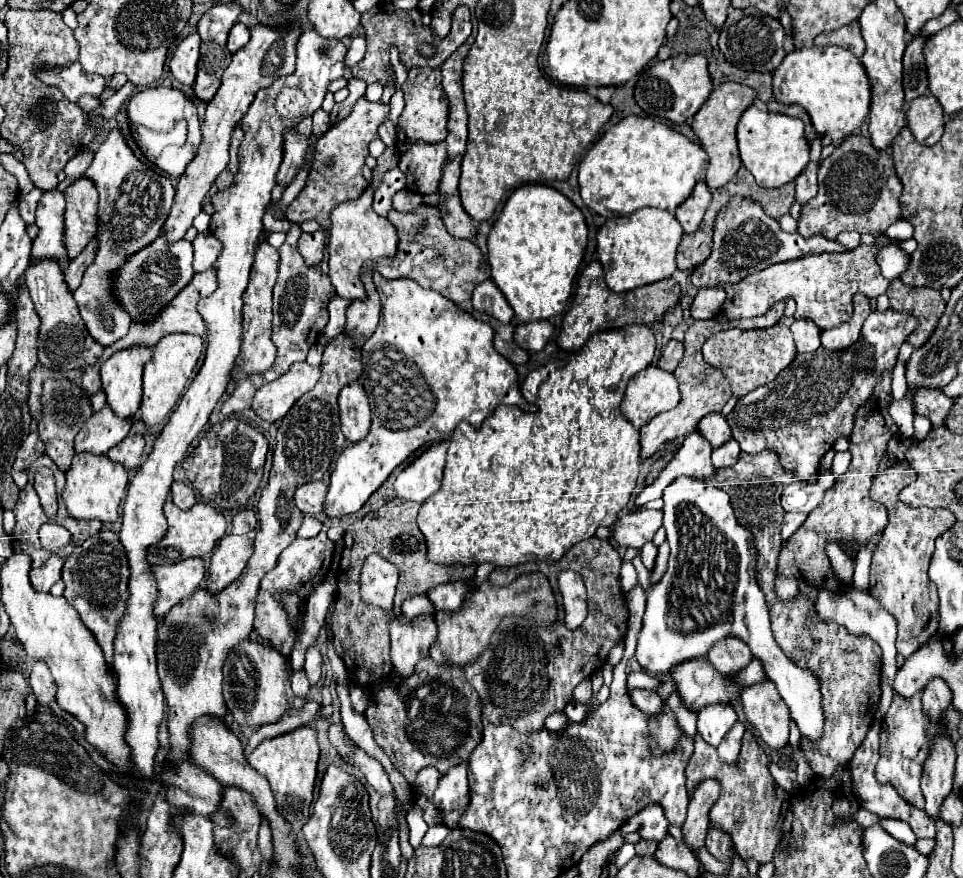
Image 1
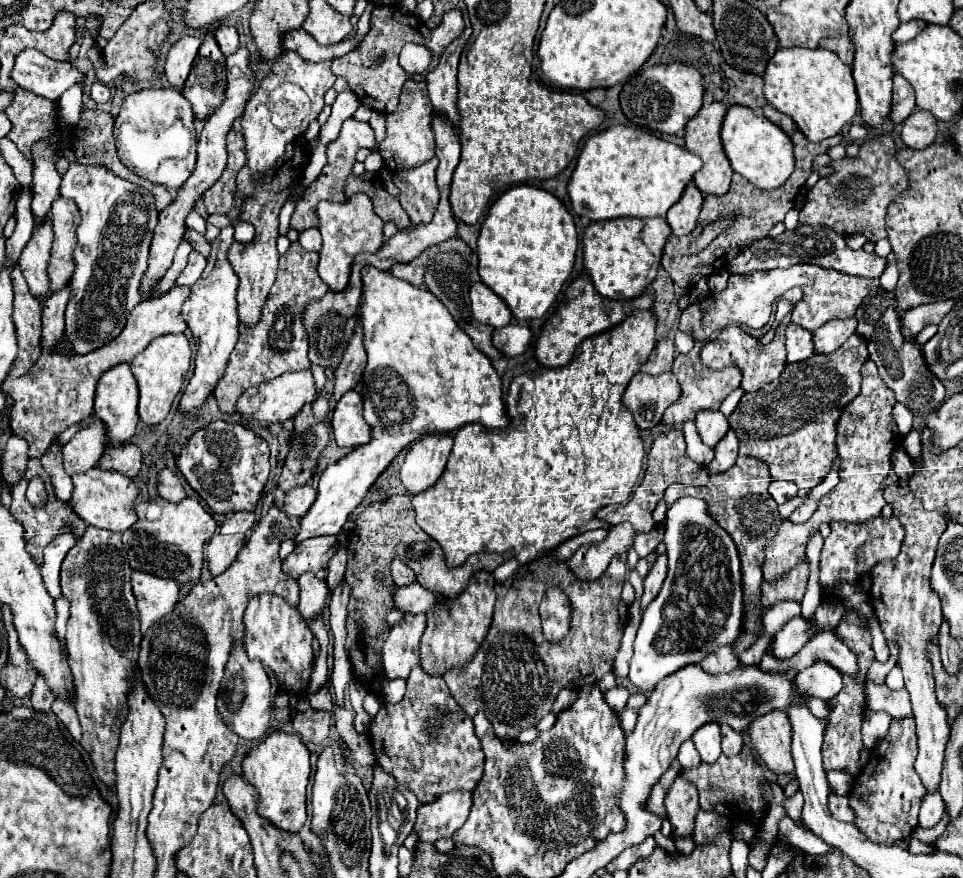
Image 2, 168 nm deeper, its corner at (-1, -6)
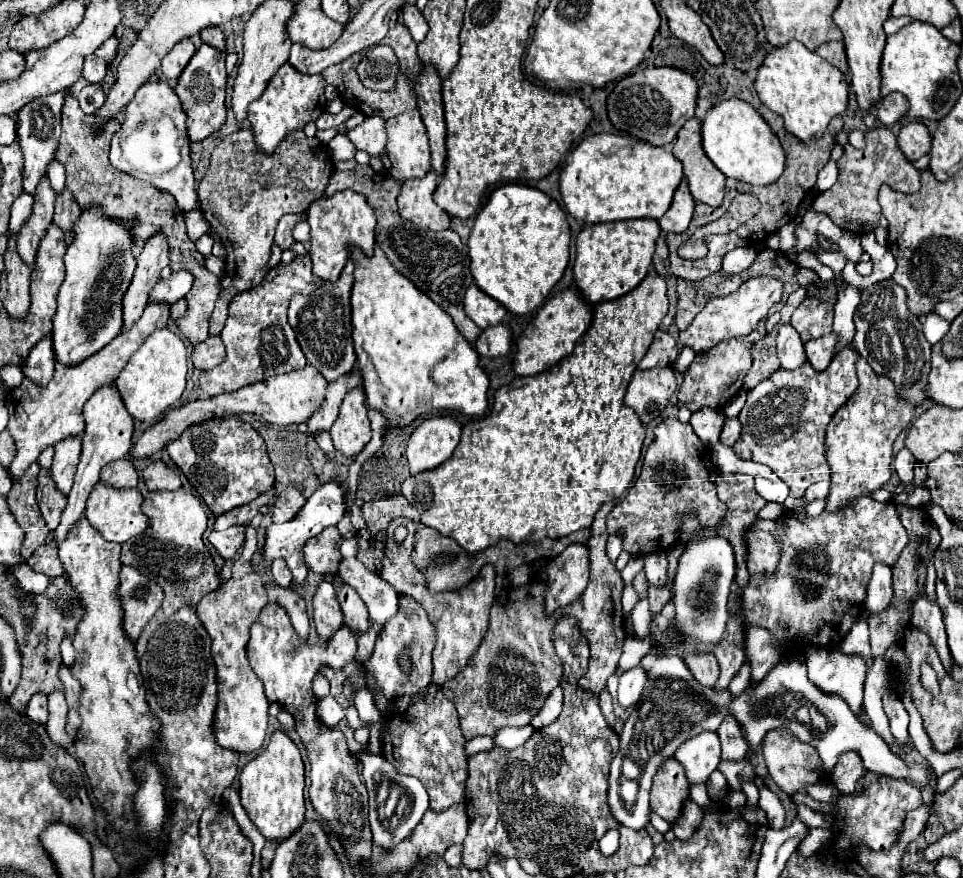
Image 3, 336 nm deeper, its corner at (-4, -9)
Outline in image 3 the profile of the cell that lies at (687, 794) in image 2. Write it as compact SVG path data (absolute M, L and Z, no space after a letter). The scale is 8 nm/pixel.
M668 758L652 780L650 808L666 822L674 822L680 816L682 804L688 796L690 792L682 766L674 758Z

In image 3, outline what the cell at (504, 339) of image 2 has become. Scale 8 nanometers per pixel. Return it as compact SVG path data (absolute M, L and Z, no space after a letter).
M496 324L492 328L482 330L478 340L474 342L474 348L480 356L496 358L496 356L504 356L510 352L510 340L512 340L512 334L510 334L508 326Z

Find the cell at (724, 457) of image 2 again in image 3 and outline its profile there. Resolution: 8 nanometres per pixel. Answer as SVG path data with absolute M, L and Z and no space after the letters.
M726 418L726 424L720 434L720 442L726 446L734 446L734 442L740 438L740 420L738 418Z

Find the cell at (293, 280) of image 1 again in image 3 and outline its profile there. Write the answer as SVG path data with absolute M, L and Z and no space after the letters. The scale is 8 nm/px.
M294 258L290 264L278 264L268 272L264 284L250 288L248 292L240 292L230 300L228 320L220 332L220 338L226 346L226 358L212 370L200 372L200 390L206 396L218 396L224 392L234 392L242 386L266 380L276 374L292 372L306 366L306 358L296 342L296 334L288 324L286 312L290 298L294 294L308 296L316 288L320 288L322 280L312 274L310 258Z

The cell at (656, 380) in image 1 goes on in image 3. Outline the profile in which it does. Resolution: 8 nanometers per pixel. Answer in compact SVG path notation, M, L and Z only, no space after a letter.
M650 368L650 370L636 370L624 396L624 404L634 408L636 414L644 424L650 424L660 416L660 412L670 402L670 396L676 392L676 376L672 368Z

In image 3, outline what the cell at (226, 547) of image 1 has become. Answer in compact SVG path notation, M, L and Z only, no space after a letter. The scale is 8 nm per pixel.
M234 526L234 528L226 528L222 532L212 530L208 534L210 544L220 552L220 556L224 560L230 560L238 548L244 544L244 526Z

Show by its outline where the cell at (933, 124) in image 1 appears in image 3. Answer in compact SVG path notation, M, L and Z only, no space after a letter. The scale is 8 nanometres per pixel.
M908 122L900 128L898 146L910 162L916 162L920 156L930 152L930 132L922 122Z

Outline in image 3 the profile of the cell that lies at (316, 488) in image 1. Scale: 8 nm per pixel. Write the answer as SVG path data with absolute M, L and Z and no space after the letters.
M294 486L286 488L280 496L276 496L276 502L272 506L272 520L274 522L288 522L292 520L298 510L304 506L306 498L302 496L302 492Z

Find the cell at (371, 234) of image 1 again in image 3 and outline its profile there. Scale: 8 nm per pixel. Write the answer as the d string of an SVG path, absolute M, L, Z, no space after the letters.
M342 190L342 192L336 192L334 196L322 196L310 204L306 216L308 216L306 220L310 224L308 256L312 260L314 276L334 282L340 276L340 272L350 256L350 250L346 248L348 244L358 246L364 254L374 252L376 216L362 194L358 194L354 190Z

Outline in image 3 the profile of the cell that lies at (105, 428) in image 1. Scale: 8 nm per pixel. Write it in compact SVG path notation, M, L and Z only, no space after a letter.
M66 438L62 442L58 442L54 446L54 458L52 458L52 466L50 466L50 476L54 480L54 486L58 492L68 494L74 482L74 474L76 474L76 466L80 460L80 438Z

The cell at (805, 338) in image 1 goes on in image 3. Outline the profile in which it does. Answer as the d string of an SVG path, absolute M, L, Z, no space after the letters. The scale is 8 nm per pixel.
M782 324L776 338L776 352L780 358L780 366L786 370L794 370L800 364L806 362L804 344L800 342L798 332L792 328L792 324Z

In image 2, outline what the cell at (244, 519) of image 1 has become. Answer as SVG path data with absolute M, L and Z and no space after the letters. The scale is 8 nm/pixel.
M237 511L225 517L225 521L221 523L221 533L231 535L231 533L247 533L251 531L255 523L255 513L249 511Z

